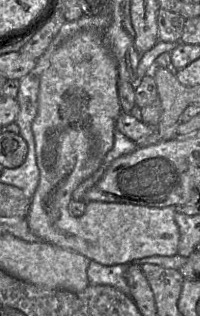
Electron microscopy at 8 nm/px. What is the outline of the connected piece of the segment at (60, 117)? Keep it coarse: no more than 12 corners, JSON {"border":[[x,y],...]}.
{"border":[[103,33],[63,41],[32,123],[45,242],[105,266],[177,255],[174,206],[74,191],[122,113]]}

